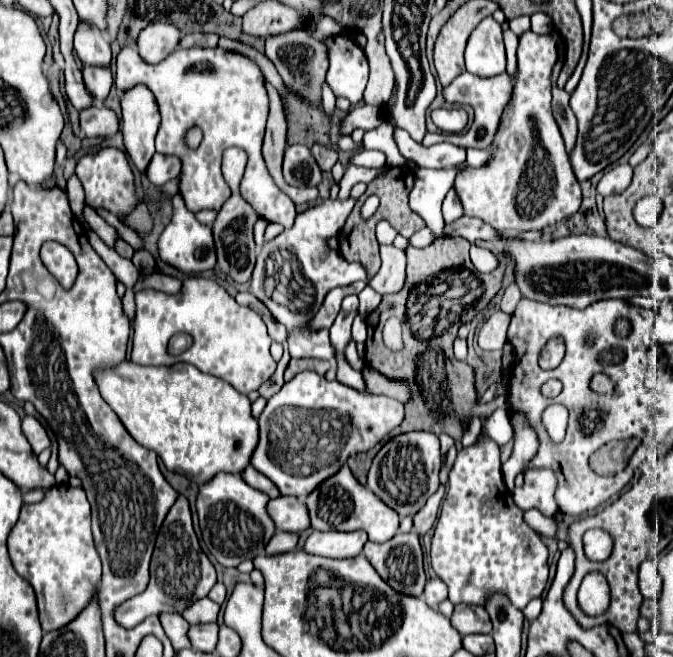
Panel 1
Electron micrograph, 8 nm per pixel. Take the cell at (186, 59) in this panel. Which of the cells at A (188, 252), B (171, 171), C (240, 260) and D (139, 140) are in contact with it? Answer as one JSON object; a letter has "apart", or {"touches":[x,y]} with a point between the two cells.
{"A":{"touches":[185,205]},"B":{"touches":[174,155]},"C":{"touches":[248,202]},"D":{"touches":[157,106]}}

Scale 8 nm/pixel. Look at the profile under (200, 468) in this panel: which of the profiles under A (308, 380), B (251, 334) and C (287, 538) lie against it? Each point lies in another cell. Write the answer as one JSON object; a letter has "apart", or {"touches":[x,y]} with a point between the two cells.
{"A":{"touches":[257,441]},"B":{"touches":[194,367]},"C":"apart"}

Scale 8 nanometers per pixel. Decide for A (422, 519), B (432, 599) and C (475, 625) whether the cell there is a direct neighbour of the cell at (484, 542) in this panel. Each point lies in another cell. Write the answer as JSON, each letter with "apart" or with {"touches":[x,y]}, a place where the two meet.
{"A":{"touches":[441,505]},"B":{"touches":[445,585]},"C":{"touches":[469,604]}}

